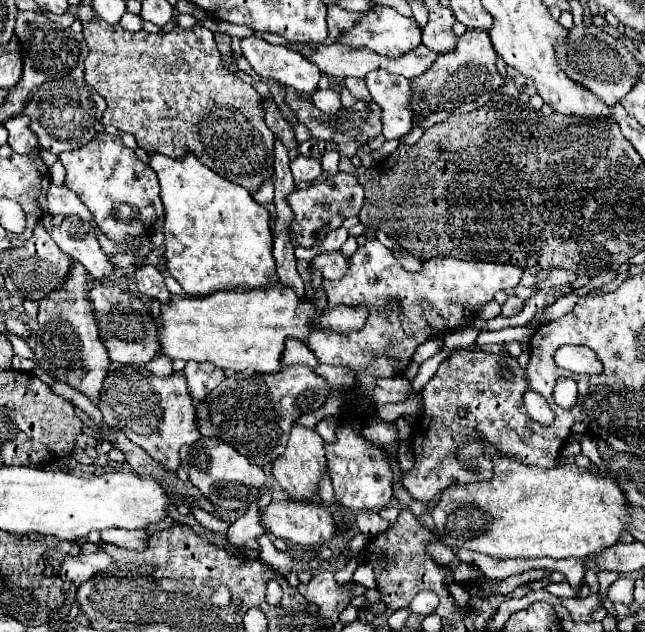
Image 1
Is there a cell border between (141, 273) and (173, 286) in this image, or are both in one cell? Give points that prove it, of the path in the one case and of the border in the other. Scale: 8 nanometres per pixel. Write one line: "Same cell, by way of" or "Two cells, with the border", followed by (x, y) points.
Two cells, with the border (156, 267), (163, 274), (167, 290), (169, 290), (169, 292), (173, 296)

